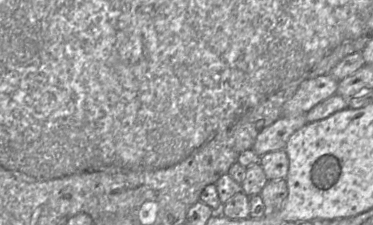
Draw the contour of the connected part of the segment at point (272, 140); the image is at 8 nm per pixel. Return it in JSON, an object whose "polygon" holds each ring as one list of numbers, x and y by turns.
{"polygon":[[306,114,280,117,258,134,252,150,259,157,271,151,284,150,291,135,307,123]]}

